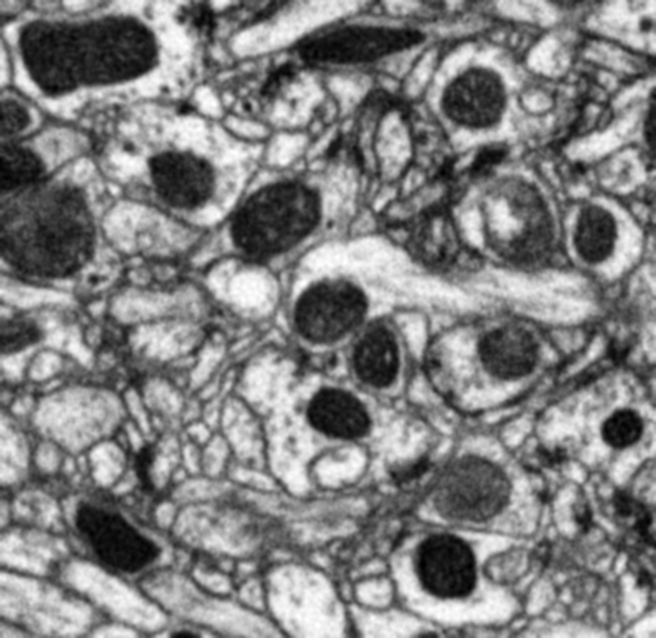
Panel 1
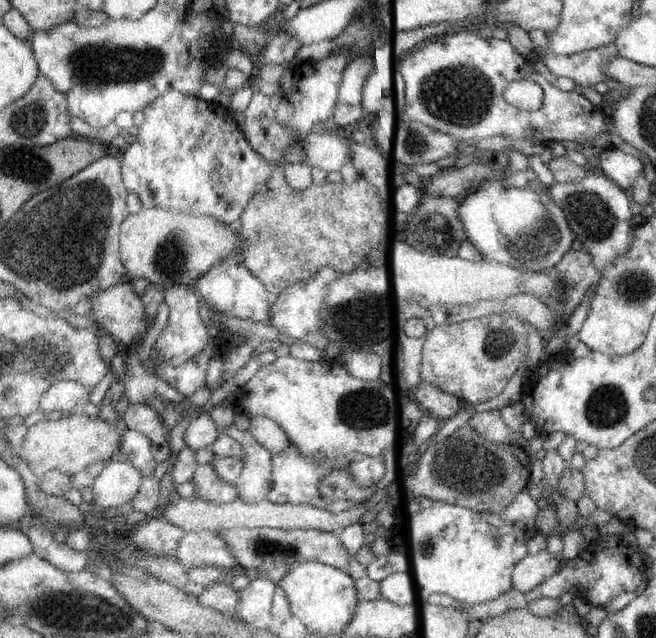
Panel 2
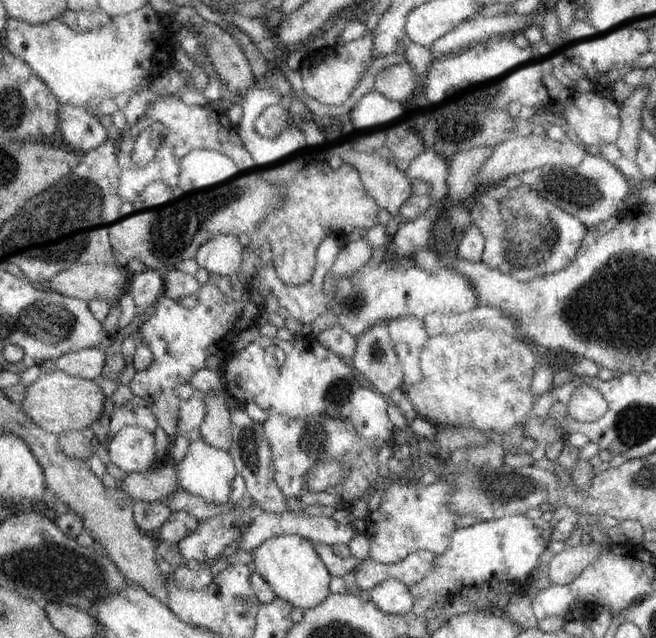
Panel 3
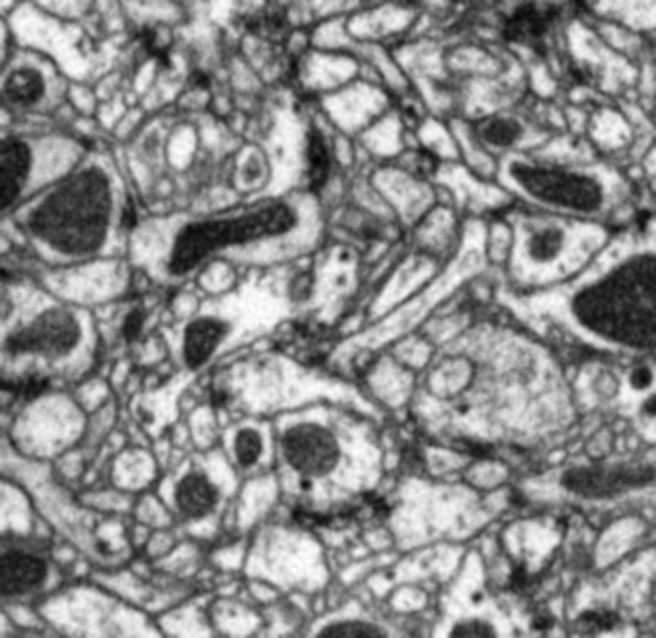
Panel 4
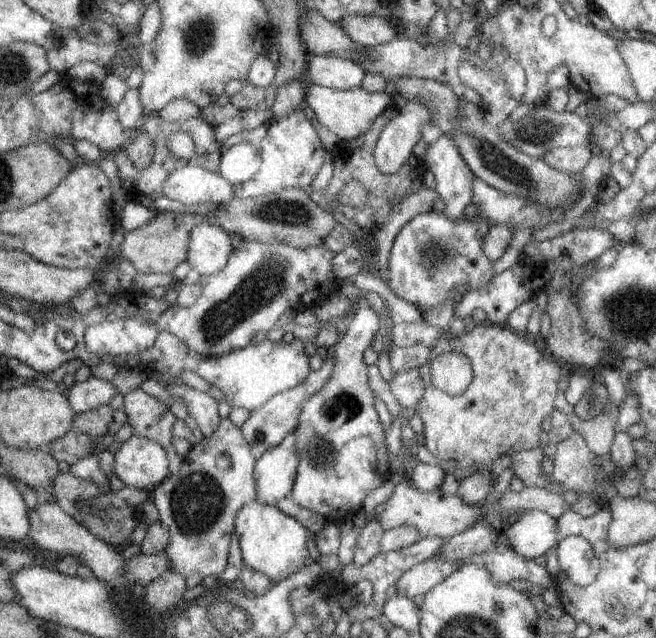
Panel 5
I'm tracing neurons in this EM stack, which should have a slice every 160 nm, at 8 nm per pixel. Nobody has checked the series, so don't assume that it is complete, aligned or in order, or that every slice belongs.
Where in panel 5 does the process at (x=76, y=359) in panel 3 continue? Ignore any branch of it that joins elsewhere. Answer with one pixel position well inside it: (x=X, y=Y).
(x=93, y=394)

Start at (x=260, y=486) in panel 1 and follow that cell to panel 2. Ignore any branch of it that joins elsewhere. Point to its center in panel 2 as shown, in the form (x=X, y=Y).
(x=256, y=479)

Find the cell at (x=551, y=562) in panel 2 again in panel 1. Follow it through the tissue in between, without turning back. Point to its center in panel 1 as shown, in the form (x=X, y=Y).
(x=543, y=593)

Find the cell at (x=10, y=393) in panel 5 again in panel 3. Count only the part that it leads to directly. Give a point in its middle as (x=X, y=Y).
(x=58, y=401)

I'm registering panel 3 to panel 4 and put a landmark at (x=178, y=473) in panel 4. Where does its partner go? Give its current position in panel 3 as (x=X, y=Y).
(x=187, y=458)

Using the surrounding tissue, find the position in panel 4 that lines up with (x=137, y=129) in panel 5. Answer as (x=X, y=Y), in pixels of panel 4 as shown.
(x=146, y=129)

